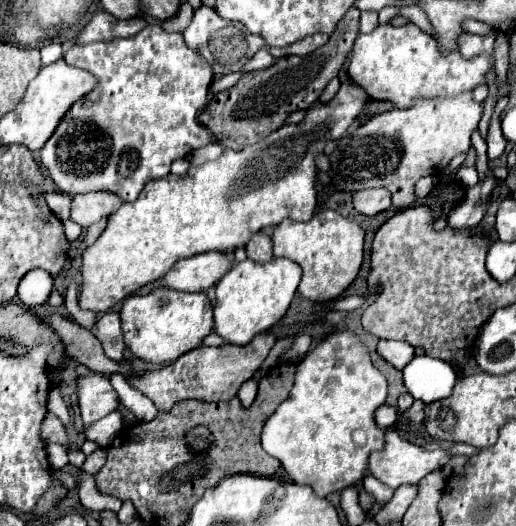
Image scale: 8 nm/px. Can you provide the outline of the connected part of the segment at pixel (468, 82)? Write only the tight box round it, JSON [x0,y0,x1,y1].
[348,24,492,108]

